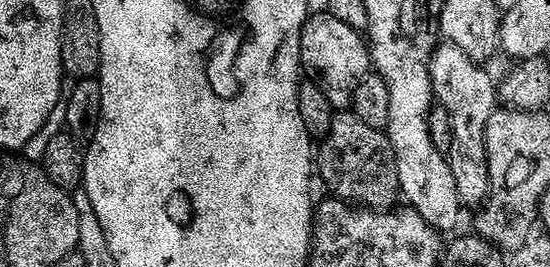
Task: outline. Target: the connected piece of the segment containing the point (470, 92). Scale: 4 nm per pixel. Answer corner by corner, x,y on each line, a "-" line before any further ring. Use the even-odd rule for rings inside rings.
440,42
431,52
429,77
431,94
447,110
451,122
451,151
449,162
453,181
457,181
457,193
464,204
479,205
489,194
487,177
487,150
485,149
485,125
491,112
496,110
496,80
487,71
479,71
480,64
466,56
451,42

